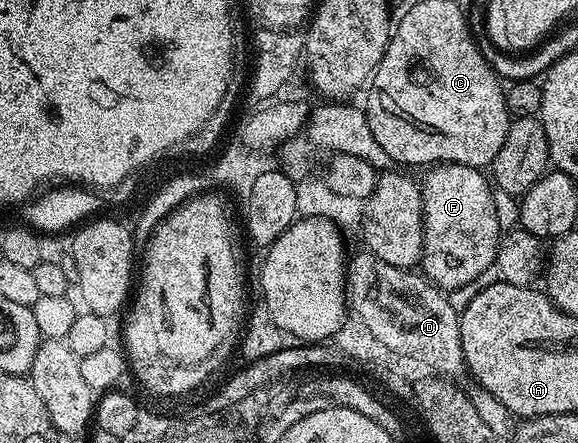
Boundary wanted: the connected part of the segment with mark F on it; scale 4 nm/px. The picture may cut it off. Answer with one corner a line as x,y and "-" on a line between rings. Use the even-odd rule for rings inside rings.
441,163
422,179
424,192
423,274
445,292
468,285
496,262
502,232
494,209
494,187
481,168

